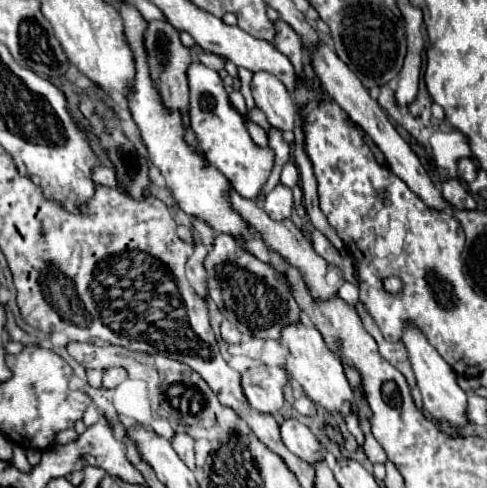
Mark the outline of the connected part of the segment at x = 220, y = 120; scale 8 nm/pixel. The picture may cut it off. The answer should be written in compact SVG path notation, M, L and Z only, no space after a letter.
M192 61L188 71L188 87L190 87L190 107L188 107L188 117L190 117L190 129L196 133L198 147L204 153L204 157L216 165L232 183L232 187L246 199L256 201L262 193L264 183L270 177L272 165L274 165L274 151L268 147L258 147L252 143L244 117L232 107L228 93L222 85L222 79L216 71L204 67L198 61Z

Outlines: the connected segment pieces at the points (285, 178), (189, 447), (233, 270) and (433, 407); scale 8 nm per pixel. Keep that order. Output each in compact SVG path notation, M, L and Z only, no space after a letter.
M288 161L288 163L284 165L284 169L282 169L282 177L280 177L280 183L292 189L292 187L296 187L296 185L298 185L298 179L300 179L300 177L298 177L298 169L296 169L296 165Z
M176 433L172 437L172 447L176 449L176 453L180 455L180 459L190 467L190 469L196 469L194 465L194 439L186 433Z
M218 235L212 251L206 255L204 267L208 273L210 299L218 305L222 315L238 327L240 333L262 339L278 339L284 325L300 321L300 307L294 301L284 277L274 267L246 253L234 237Z
M404 325L404 335L402 341L408 349L410 355L410 363L412 369L416 373L416 381L418 381L418 389L422 393L422 401L424 401L424 409L440 423L448 423L452 429L456 427L464 427L468 425L468 415L466 415L466 393L460 389L460 385L456 383L456 373L452 371L452 367L440 357L440 353L428 343L428 339L424 337L424 333L416 327L416 325Z

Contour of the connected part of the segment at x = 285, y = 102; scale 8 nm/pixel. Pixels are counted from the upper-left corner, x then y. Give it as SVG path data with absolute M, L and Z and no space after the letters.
M260 71L254 73L252 79L252 97L256 107L260 107L268 123L276 127L278 131L292 131L296 123L296 103L292 99L292 93L284 87L280 79L274 79L274 75Z

